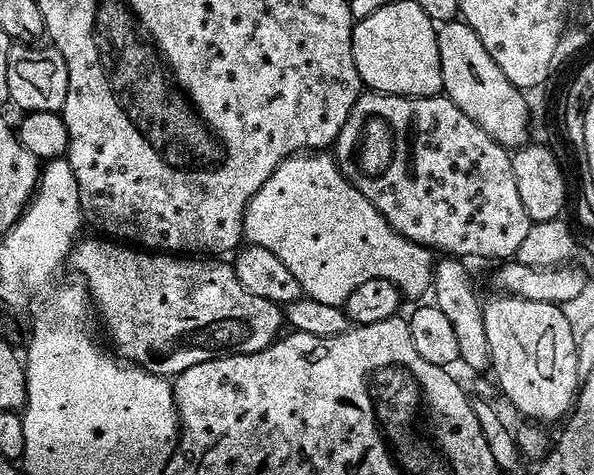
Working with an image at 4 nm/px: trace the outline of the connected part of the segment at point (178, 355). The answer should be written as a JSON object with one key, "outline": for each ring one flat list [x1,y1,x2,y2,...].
{"outline":[[86,237,73,245,70,265,84,273,82,281,94,302,102,329,104,325,113,347,117,349,115,352,125,362,139,365,159,377,172,379,186,371,186,367,206,363,215,357,229,353,257,353,281,336,280,324,283,326,286,321,281,306,273,305,258,295,250,295,250,291,238,283,235,268,224,262,227,260,141,251,112,239]]}

